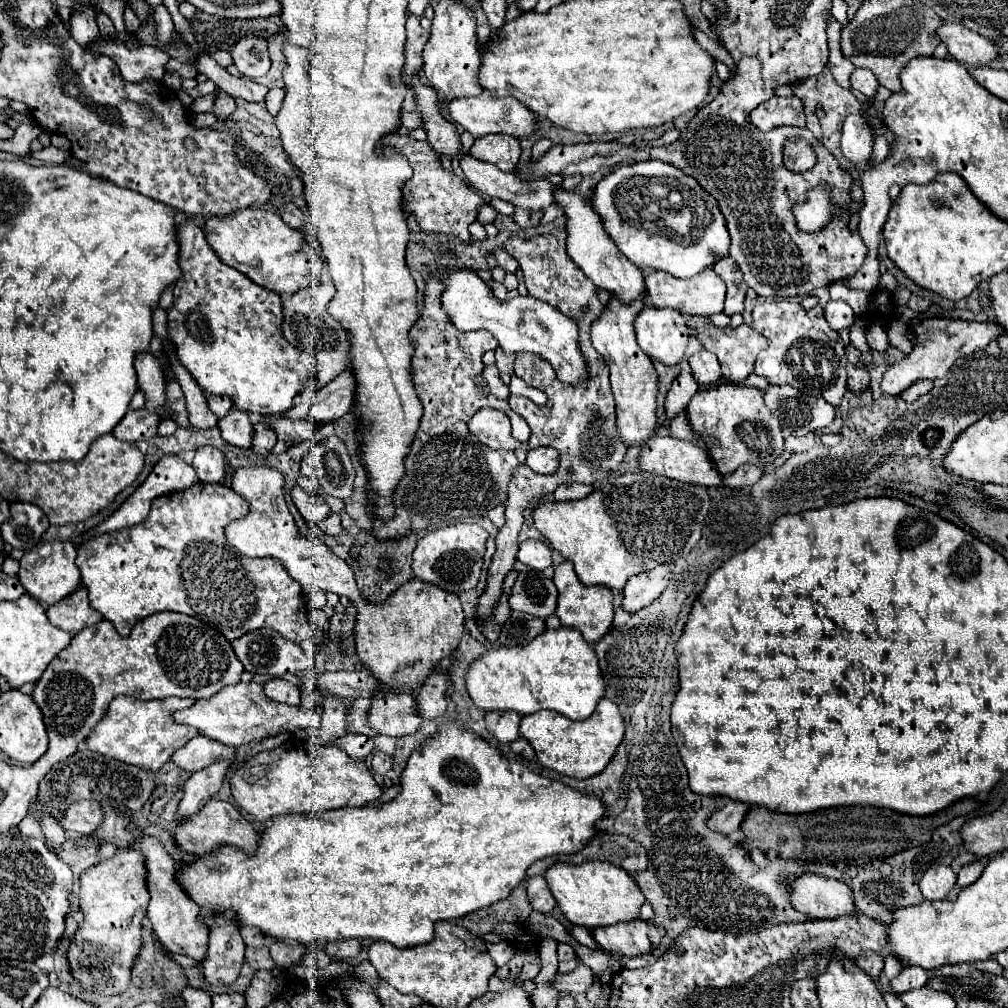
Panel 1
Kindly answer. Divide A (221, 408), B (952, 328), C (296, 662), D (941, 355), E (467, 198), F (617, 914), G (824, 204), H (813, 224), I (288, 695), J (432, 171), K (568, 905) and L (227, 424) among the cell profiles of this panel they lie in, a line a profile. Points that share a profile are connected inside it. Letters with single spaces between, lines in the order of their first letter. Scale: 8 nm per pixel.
A
B D
C
E J
F K
G H
I
L

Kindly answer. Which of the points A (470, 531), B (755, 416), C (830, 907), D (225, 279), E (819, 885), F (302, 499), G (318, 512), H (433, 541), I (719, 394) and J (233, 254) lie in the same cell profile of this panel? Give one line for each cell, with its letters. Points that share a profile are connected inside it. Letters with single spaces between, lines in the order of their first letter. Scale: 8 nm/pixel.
A H
B I
C E
D
F G
J

